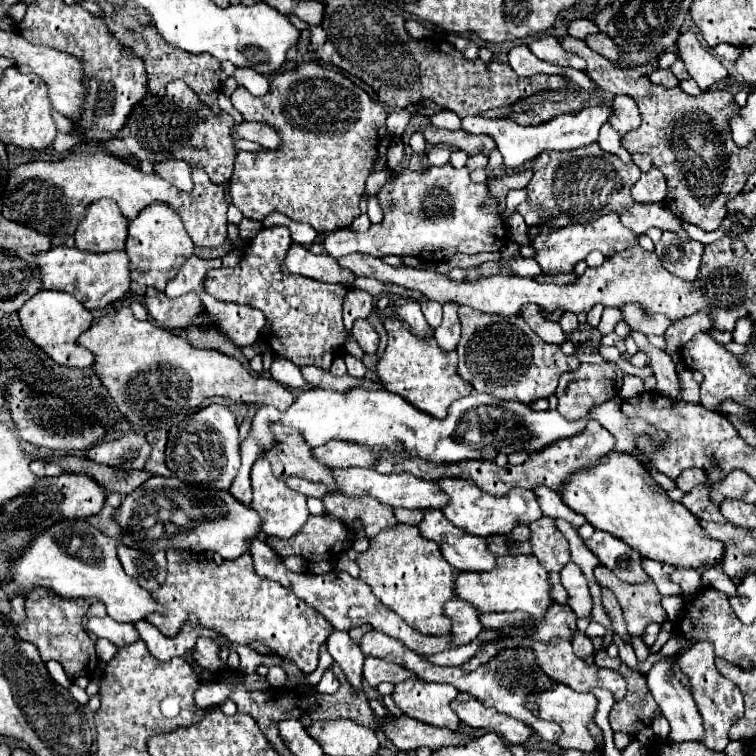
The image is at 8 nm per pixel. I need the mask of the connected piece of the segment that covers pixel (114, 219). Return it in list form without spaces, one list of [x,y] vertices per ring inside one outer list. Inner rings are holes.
[[[98,200],[86,208],[82,224],[78,224],[74,238],[80,250],[108,252],[122,250],[128,236],[128,220],[122,216],[114,200]]]

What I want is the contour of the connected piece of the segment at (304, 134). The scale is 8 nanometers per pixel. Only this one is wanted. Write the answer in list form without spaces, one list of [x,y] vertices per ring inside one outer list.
[[[316,62],[300,64],[300,70],[288,70],[276,74],[270,82],[270,92],[262,98],[252,96],[246,88],[238,86],[232,96],[232,106],[244,116],[244,120],[266,122],[280,132],[282,148],[260,152],[238,152],[234,174],[230,178],[232,204],[250,220],[264,220],[272,212],[282,212],[296,222],[310,224],[316,232],[328,234],[340,228],[348,228],[356,216],[360,216],[360,194],[364,192],[366,178],[372,170],[386,166],[386,150],[390,136],[386,132],[386,108],[372,98],[368,90],[356,84],[348,74],[320,66]]]

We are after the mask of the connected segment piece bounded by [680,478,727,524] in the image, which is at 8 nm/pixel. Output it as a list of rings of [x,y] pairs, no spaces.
[[[706,478],[704,484],[698,484],[698,488],[690,490],[690,494],[686,494],[680,502],[696,518],[724,524],[727,520],[720,513],[720,508],[716,504],[710,504],[710,488],[714,488],[714,484],[710,484],[710,478]]]

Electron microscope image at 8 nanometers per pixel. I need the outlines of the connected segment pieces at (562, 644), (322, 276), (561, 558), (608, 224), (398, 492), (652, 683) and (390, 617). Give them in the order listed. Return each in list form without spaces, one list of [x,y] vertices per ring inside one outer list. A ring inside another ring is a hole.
[[[508,638],[508,640],[502,640],[498,644],[484,644],[478,654],[466,662],[462,668],[464,670],[476,670],[480,664],[488,662],[494,652],[500,652],[502,648],[506,646],[530,646],[534,648],[536,652],[536,662],[538,666],[550,676],[550,678],[558,678],[558,682],[570,686],[572,690],[580,690],[580,692],[588,692],[592,690],[594,686],[600,686],[600,688],[608,688],[616,700],[622,700],[622,696],[626,696],[626,680],[622,678],[622,674],[618,672],[610,672],[610,668],[598,668],[598,666],[586,666],[582,658],[578,658],[574,652],[572,652],[572,644],[570,640],[556,640],[556,642],[550,642],[550,644],[544,644],[544,642],[534,642],[534,640],[526,640],[526,638]]]
[[[292,244],[290,246],[290,252],[288,252],[288,258],[284,260],[284,268],[288,272],[296,272],[296,274],[304,274],[304,276],[310,276],[310,278],[316,278],[320,282],[340,282],[344,286],[352,286],[356,276],[342,268],[332,256],[326,256],[326,254],[312,254],[308,248],[300,246],[300,244]]]
[[[542,516],[534,524],[532,530],[532,554],[548,572],[560,572],[570,562],[570,548],[564,534],[556,528],[556,520],[550,516]]]
[[[610,212],[606,216],[600,216],[596,222],[586,222],[586,224],[570,224],[570,226],[564,226],[564,228],[542,228],[542,226],[536,226],[532,232],[528,230],[528,234],[532,234],[532,246],[536,248],[536,260],[538,264],[542,266],[544,274],[558,274],[558,272],[572,272],[574,266],[584,260],[592,250],[600,250],[604,256],[614,256],[616,252],[622,252],[626,250],[628,246],[626,244],[638,244],[638,236],[634,236],[634,232],[630,232],[628,228],[622,226],[622,222],[618,220],[618,214]]]
[[[348,468],[348,470],[334,470],[336,482],[340,488],[344,488],[344,492],[348,496],[372,496],[376,500],[380,500],[386,506],[404,506],[404,508],[446,508],[442,504],[448,504],[448,496],[446,492],[442,492],[442,488],[438,486],[438,482],[428,482],[428,480],[420,480],[408,472],[402,474],[380,474],[372,468]]]
[[[664,658],[652,666],[646,674],[648,688],[658,702],[662,716],[670,722],[670,740],[674,742],[690,742],[702,740],[704,724],[702,716],[694,704],[692,694],[668,674],[670,662]]]
[[[254,540],[250,554],[254,558],[254,570],[258,572],[258,576],[274,580],[278,584],[282,584],[284,588],[290,588],[300,600],[304,600],[306,604],[310,604],[312,608],[316,608],[336,630],[350,630],[354,626],[362,626],[362,624],[370,624],[372,628],[400,640],[402,644],[406,644],[408,648],[412,648],[418,654],[424,656],[432,656],[438,652],[444,652],[448,648],[452,648],[452,636],[426,636],[418,630],[412,630],[408,624],[404,624],[404,620],[394,614],[392,610],[388,610],[382,602],[378,602],[378,598],[370,592],[370,586],[362,580],[362,578],[352,578],[348,572],[342,570],[330,570],[328,574],[310,574],[310,572],[290,572],[284,564],[282,558],[268,548],[266,542],[262,540]]]

